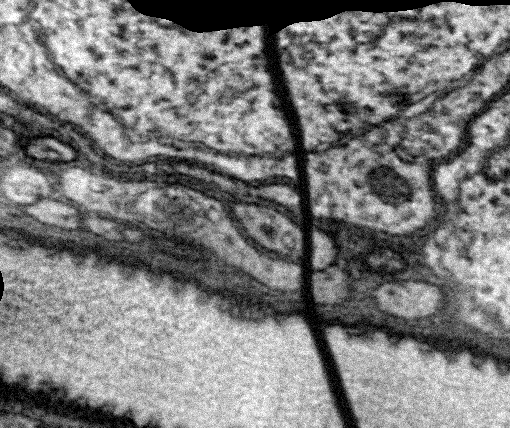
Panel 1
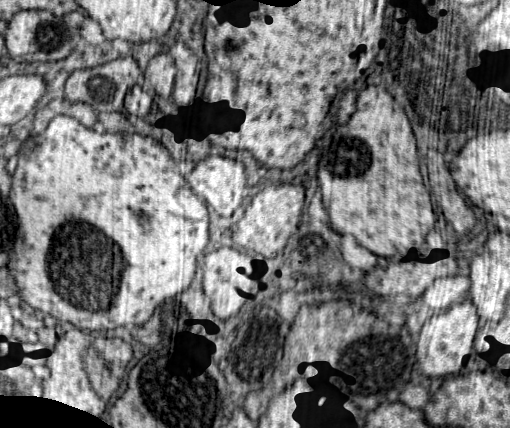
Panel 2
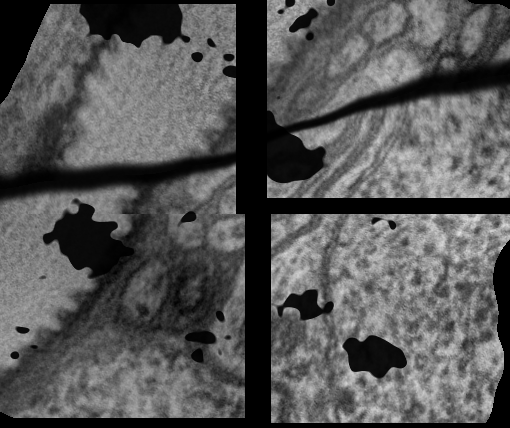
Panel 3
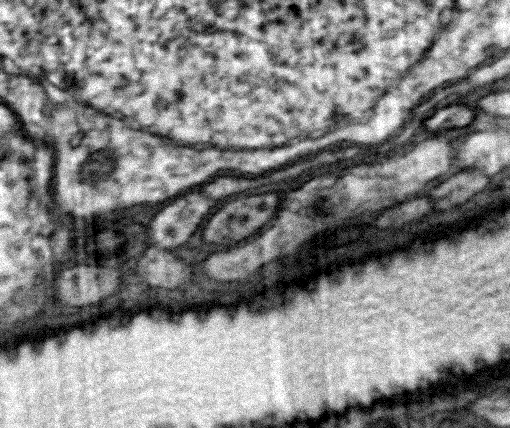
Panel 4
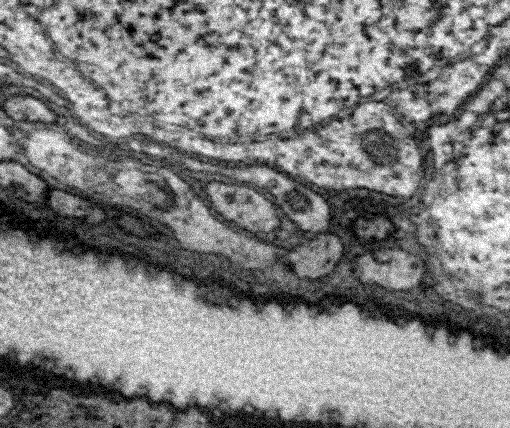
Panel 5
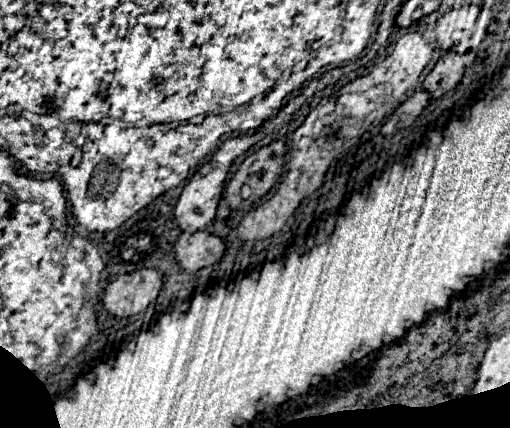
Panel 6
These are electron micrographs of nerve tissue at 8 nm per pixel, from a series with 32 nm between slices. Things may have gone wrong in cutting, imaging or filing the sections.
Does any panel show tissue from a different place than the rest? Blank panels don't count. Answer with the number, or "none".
2

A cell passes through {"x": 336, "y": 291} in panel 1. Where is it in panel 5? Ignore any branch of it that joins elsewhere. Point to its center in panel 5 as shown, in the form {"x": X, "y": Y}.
{"x": 314, "y": 260}

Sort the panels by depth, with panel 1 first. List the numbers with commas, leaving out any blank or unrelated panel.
1, 6, 4, 3, 5

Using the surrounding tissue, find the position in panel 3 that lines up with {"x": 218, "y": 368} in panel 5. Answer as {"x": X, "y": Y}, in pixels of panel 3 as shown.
{"x": 111, "y": 148}

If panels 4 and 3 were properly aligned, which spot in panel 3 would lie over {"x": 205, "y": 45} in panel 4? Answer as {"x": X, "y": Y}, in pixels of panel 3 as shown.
{"x": 424, "y": 285}

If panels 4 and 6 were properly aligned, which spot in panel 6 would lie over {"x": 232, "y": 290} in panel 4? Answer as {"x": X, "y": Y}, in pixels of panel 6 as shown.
{"x": 275, "y": 243}

